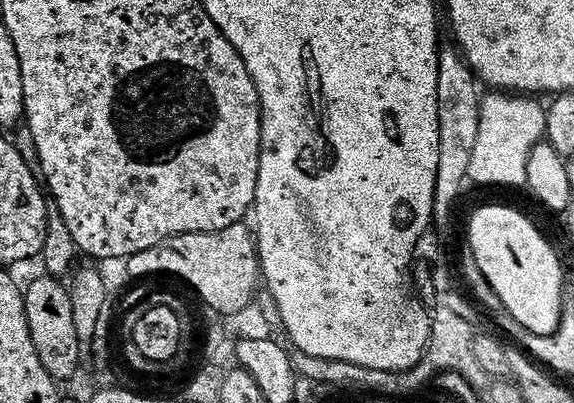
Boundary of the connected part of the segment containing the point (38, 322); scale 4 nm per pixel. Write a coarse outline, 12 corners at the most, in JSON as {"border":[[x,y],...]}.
{"border":[[68,285],[22,289],[37,358],[52,380],[80,371]]}

